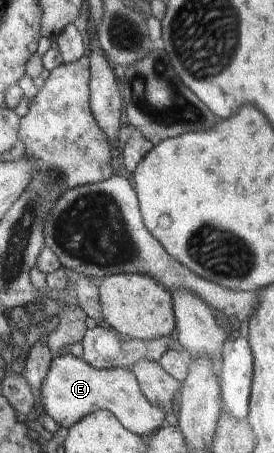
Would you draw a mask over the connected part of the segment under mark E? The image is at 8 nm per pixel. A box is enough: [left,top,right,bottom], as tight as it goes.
[42,353,170,436]

